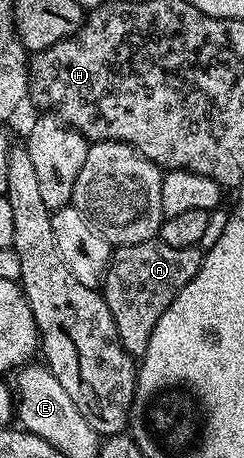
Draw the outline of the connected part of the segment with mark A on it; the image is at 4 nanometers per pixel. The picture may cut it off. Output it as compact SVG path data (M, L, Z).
M158 239L121 245L112 252L111 264L103 274L101 292L115 320L124 351L136 359L142 358L153 327L157 327L173 299L199 273L204 256L204 250L199 247L169 247Z

